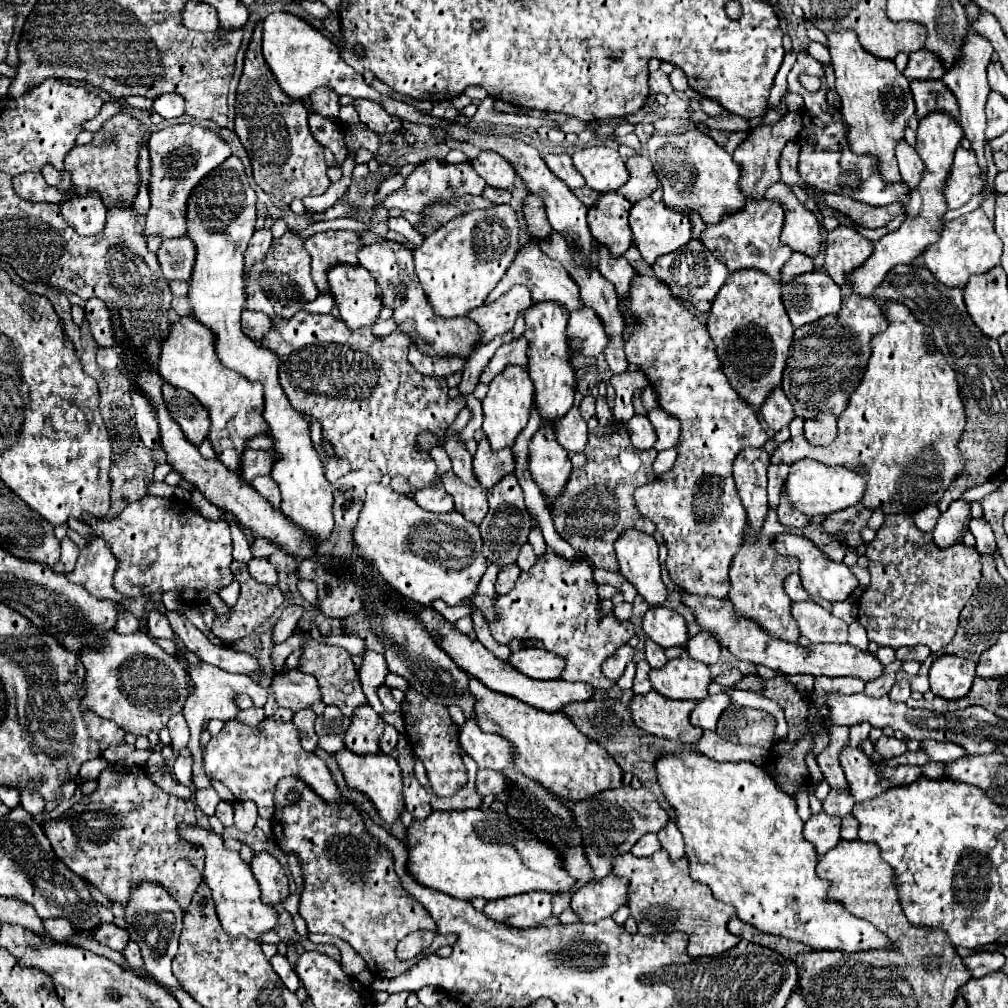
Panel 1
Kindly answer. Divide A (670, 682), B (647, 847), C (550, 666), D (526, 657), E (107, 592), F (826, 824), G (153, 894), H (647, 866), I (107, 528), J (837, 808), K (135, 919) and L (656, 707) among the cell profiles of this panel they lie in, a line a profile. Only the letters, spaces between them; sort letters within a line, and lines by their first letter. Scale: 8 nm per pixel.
A
B
C D
E
F
G K
H
I
J
L

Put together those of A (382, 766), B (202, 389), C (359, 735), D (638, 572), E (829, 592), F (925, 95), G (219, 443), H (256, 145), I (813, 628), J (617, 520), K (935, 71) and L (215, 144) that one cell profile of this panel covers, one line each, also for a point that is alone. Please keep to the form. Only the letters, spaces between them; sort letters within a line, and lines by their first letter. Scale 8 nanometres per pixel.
A
B G
C
D
E
F
H
I
J
K
L

